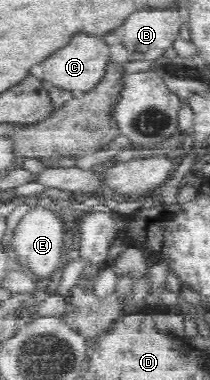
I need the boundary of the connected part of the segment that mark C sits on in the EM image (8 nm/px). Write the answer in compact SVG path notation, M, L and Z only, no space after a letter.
M79 33L61 49L51 54L39 63L43 69L43 80L46 84L50 83L69 89L76 93L81 93L93 89L97 83L104 79L108 72L109 45L103 40L102 35L91 35L91 33Z

